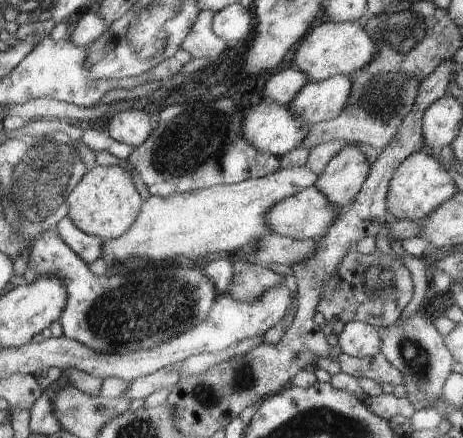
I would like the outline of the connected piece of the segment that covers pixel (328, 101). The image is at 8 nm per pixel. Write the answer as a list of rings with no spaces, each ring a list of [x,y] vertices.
[[[336,75],[325,81],[309,82],[288,104],[301,123],[313,125],[337,117],[349,103],[351,79]]]

